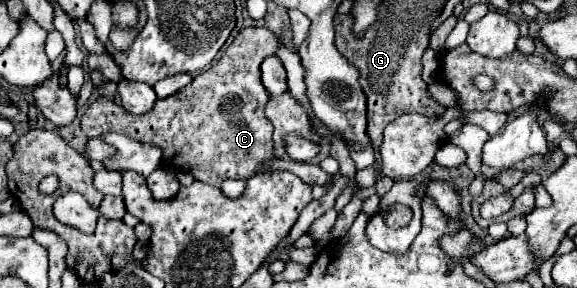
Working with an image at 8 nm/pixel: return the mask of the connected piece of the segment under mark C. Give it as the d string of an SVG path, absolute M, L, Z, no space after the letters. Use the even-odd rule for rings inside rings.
M244 28L212 68L194 76L194 80L174 96L156 100L150 112L136 116L126 112L120 104L108 100L106 96L100 96L96 102L88 106L88 110L80 118L80 126L88 138L96 138L106 132L118 132L138 142L156 144L163 150L162 168L174 168L176 172L190 172L196 180L202 180L212 186L220 186L228 178L248 180L266 160L276 158L274 142L272 142L274 128L270 120L264 116L264 104L268 102L270 94L262 86L260 64L266 56L274 54L278 46L280 46L280 36L270 32L268 28Z

